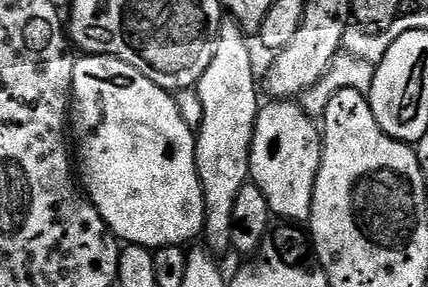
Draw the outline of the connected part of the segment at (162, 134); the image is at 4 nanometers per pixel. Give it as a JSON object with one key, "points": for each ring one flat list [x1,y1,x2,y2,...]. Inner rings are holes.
{"points":[[79,56,74,63,72,83,74,84,72,113,75,118,78,116,78,133,82,136,78,145,76,141,76,169,80,174,80,185,96,207,96,211,104,219,104,223,111,233,118,238,119,242,145,245,151,251,160,249,164,245,185,246,186,241,192,240,193,237,201,238,206,227,206,204,196,171,196,155,194,154,196,133,195,130,188,127,188,123,184,123,184,119,180,119,180,111,176,107,173,96,167,90,161,89,156,83,152,83,152,79,140,75,140,71,136,71,136,67,132,67,115,57]]}

